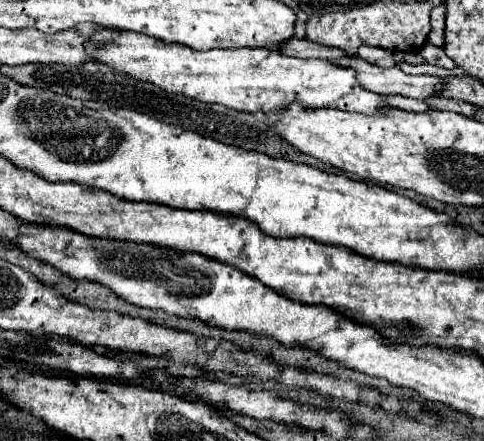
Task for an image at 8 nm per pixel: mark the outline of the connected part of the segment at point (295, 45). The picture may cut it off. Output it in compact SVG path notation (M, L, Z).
M290 39L290 41L284 43L284 47L280 51L284 55L302 57L302 59L338 59L338 57L348 57L338 47L318 45L318 43L312 43L308 39Z

